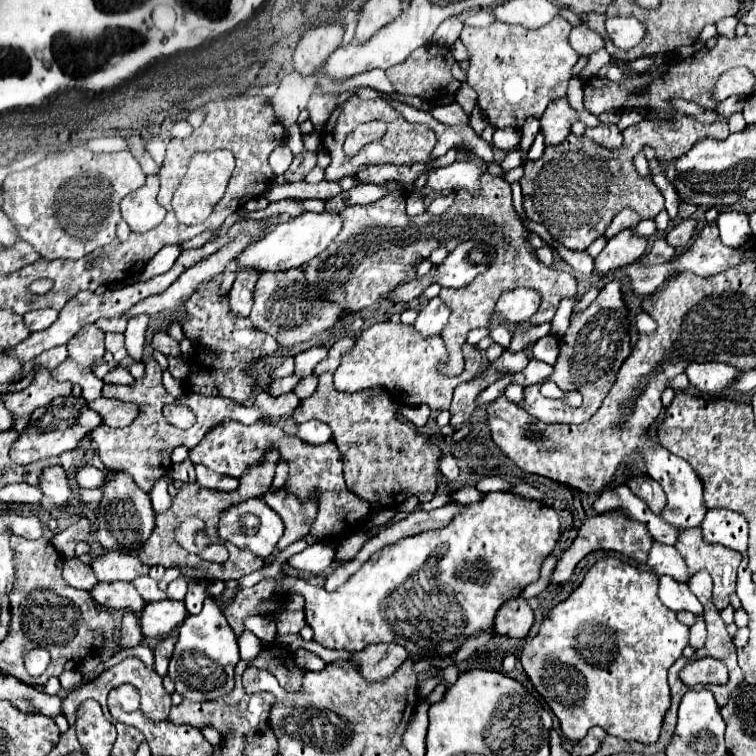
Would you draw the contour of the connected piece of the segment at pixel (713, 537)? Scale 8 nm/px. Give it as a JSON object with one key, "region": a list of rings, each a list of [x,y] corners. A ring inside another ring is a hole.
{"region":[[[710,510],[706,513],[701,527],[706,542],[718,542],[726,548],[746,552],[748,524],[740,514],[730,510]]]}

